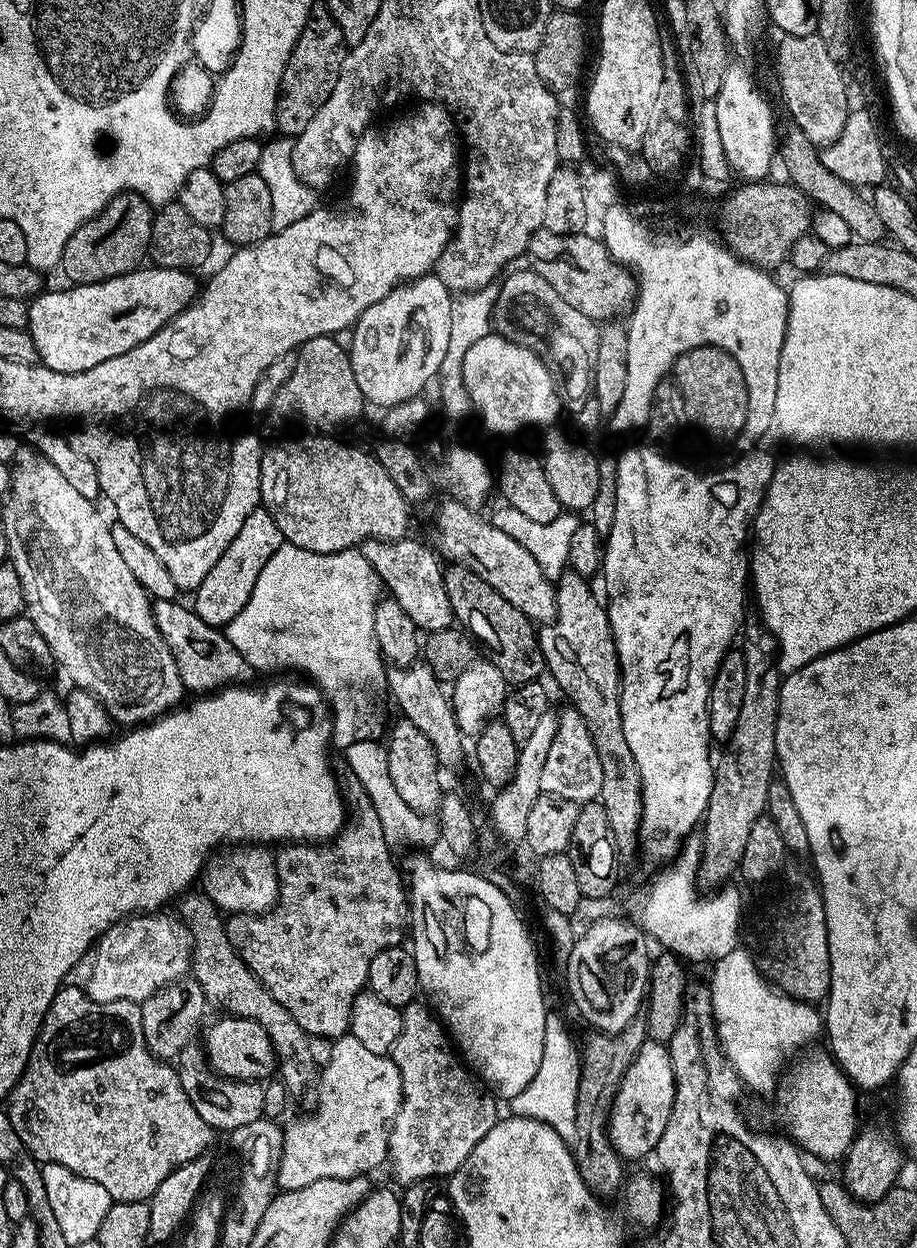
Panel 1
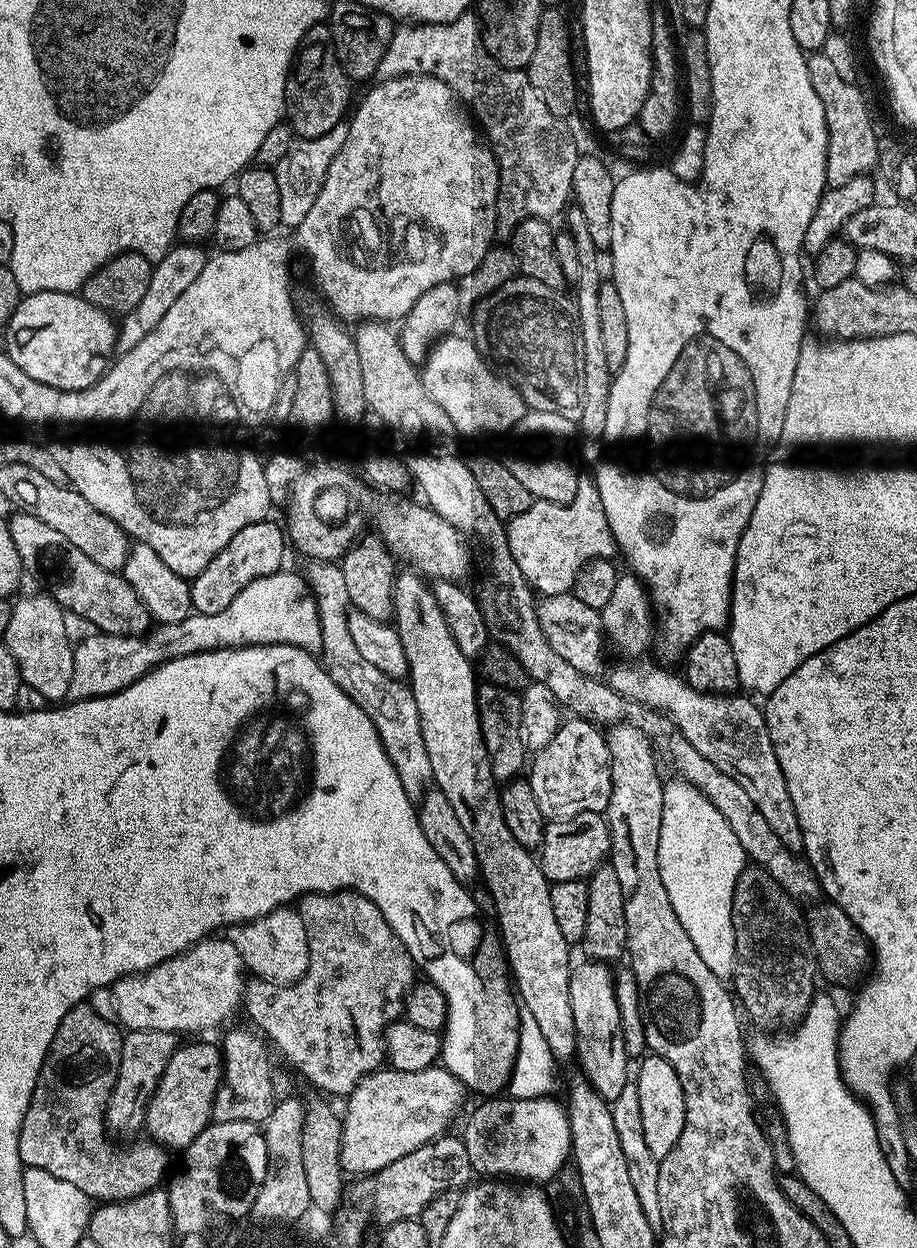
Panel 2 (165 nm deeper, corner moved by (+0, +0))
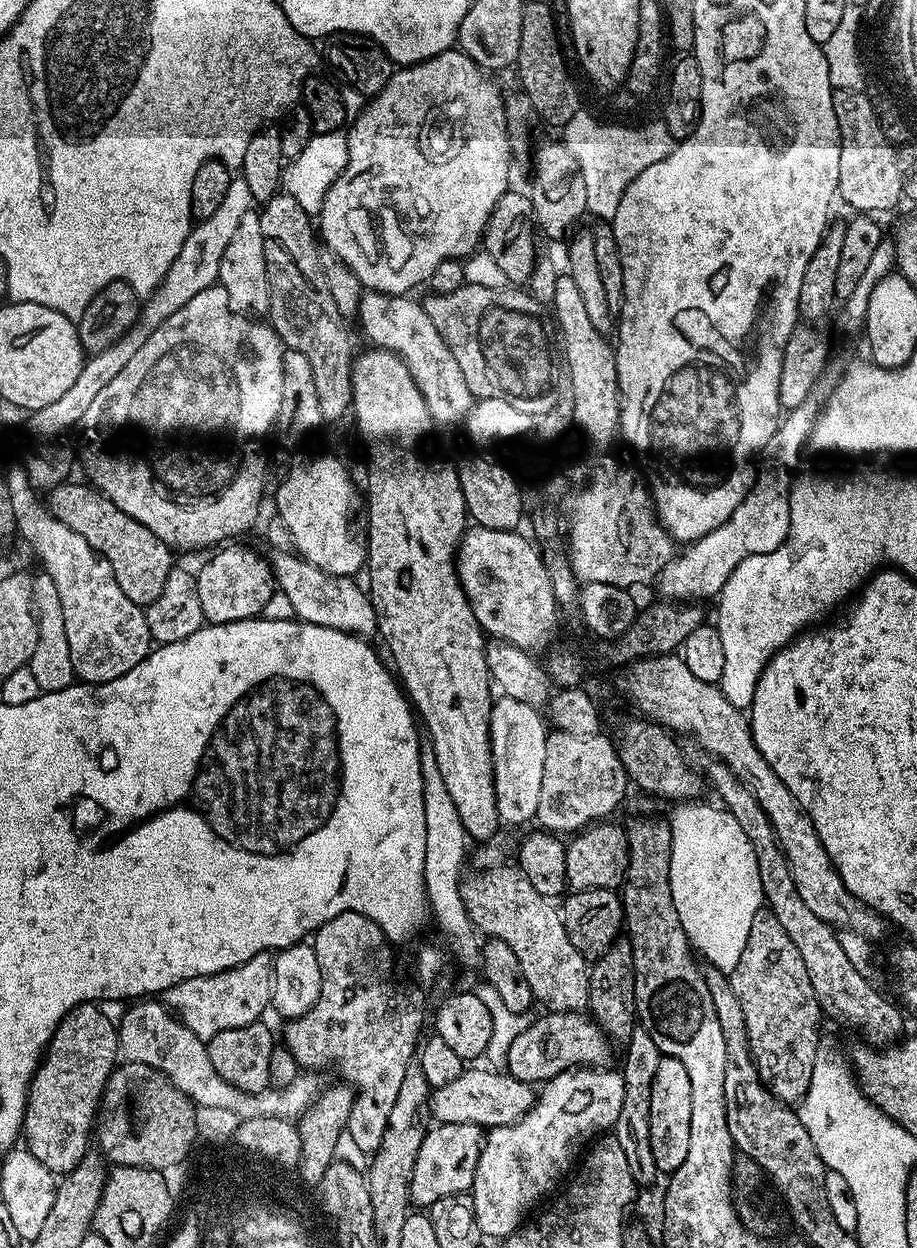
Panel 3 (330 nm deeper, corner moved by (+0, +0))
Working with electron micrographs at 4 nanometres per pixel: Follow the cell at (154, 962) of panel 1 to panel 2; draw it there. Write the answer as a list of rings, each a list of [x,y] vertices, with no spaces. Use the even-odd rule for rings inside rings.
[[[205,938],[199,940],[192,948],[179,952],[177,956],[163,960],[149,972],[123,976],[121,980],[111,985],[110,993],[112,992],[112,1000],[116,1003],[115,1019],[125,1029],[134,1032],[158,1030],[183,1034],[183,1032],[204,1032],[207,1028],[218,1027],[235,1008],[241,1007],[245,983],[246,969],[236,947],[227,938]]]

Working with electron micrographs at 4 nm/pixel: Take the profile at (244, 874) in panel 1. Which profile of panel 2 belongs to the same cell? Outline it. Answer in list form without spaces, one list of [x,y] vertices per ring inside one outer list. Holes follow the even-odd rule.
[[[281,906],[257,920],[233,924],[226,938],[236,947],[245,969],[253,977],[269,980],[272,984],[293,984],[306,974],[310,962],[310,946],[306,938],[306,925],[295,907]]]

